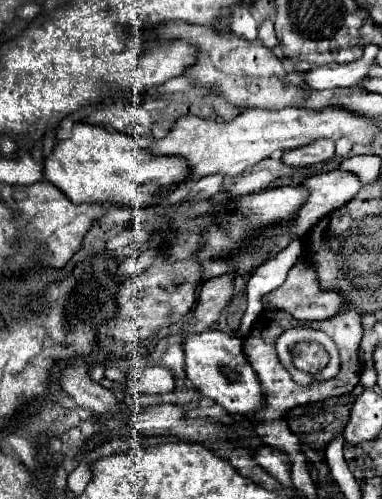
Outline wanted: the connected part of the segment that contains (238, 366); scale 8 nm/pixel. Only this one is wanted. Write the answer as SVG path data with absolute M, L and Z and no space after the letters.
M205 330L201 334L187 334L185 336L185 372L191 380L193 388L211 398L215 404L223 406L229 414L239 416L255 416L265 406L263 386L251 370L251 364L245 362L245 354L241 348L241 338L225 334L221 330Z

